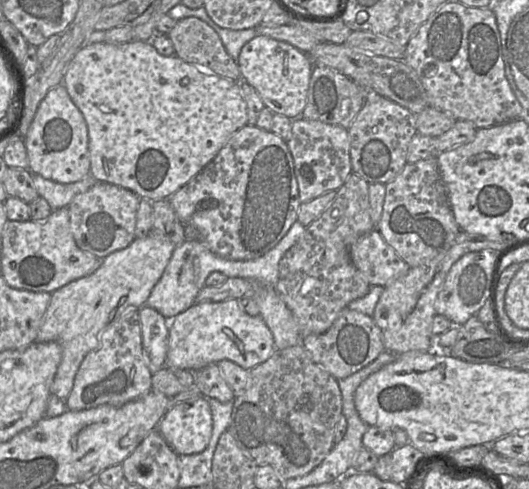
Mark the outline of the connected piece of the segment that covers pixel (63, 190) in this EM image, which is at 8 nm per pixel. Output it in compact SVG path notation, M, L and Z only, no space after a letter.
M31 173L35 189L40 197L47 200L52 210L67 207L76 195L88 191L99 182L91 174L74 183L59 183L40 174Z

